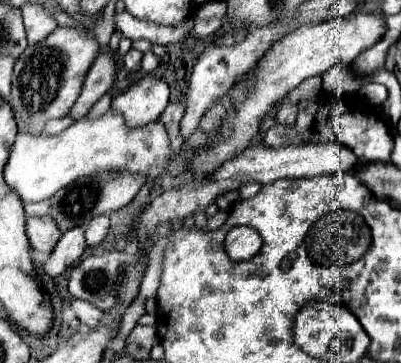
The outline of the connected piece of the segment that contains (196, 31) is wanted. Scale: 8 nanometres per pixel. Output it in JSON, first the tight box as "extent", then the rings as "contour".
{"extent":[193,18,221,38],"contour":[[[213,18],[209,22],[197,20],[193,26],[193,36],[195,38],[207,38],[207,36],[213,36],[219,28],[221,28],[221,20],[217,20],[217,18]]]}

